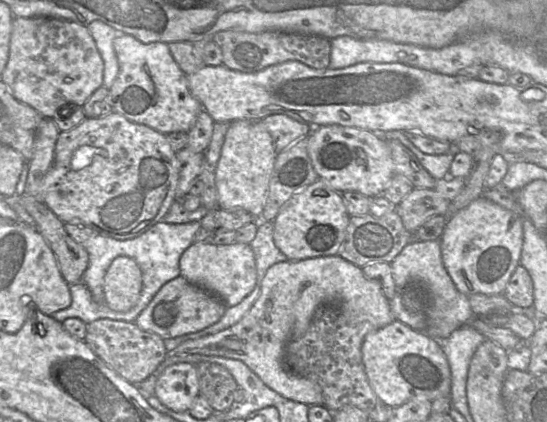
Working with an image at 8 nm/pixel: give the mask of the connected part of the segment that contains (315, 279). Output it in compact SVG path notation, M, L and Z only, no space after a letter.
M338 254L286 260L268 268L257 300L240 321L218 333L185 341L167 354L200 354L239 360L280 396L307 406L321 406L323 397L319 384L292 372L285 363L284 353L286 344L307 330L315 312L324 305L339 305L355 319L370 322L375 329L395 320L381 283L367 278L360 267Z

